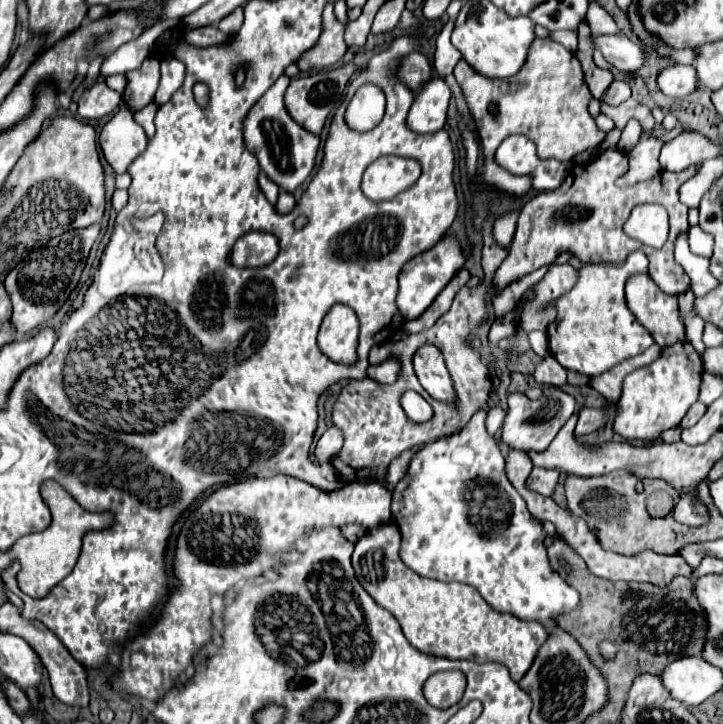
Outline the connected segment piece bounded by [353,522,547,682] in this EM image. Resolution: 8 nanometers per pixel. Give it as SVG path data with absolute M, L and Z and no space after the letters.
M393 522L367 530L355 544L353 568L357 580L373 600L397 618L409 644L441 658L471 660L477 664L501 662L509 668L511 678L519 682L529 670L537 648L547 638L543 624L525 622L513 614L493 610L473 586L415 576L415 572L405 568L399 560L399 542L401 534Z

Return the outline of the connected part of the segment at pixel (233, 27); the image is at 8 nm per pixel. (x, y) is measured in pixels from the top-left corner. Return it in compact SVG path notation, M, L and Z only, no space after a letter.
M237 8L237 10L233 10L229 16L225 16L225 18L217 24L217 28L219 28L221 32L225 32L225 34L237 34L239 28L241 28L241 24L243 24L243 8Z

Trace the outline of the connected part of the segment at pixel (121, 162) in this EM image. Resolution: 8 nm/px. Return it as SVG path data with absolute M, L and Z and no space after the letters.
M121 106L119 112L103 126L99 144L115 174L123 174L127 172L129 164L145 150L147 136L143 128L133 122L133 114Z

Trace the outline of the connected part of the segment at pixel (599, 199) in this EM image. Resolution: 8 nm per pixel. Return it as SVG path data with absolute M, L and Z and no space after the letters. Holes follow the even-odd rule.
M619 148L605 150L599 158L577 164L563 184L553 192L541 192L533 200L525 204L519 214L517 232L509 246L509 254L503 264L493 274L493 292L499 296L511 282L531 274L541 266L553 264L561 252L575 254L583 264L621 264L631 250L643 250L649 258L649 274L653 282L667 294L681 294L689 290L689 276L685 270L673 260L673 242L681 230L687 230L687 206L679 202L677 190L689 180L697 168L689 168L689 172L663 172L653 180L639 182L635 186L617 186L617 178L627 170L627 160ZM655 202L661 204L669 212L669 240L661 250L653 250L651 246L641 246L641 242L633 242L625 232L623 224L631 214L633 206Z

